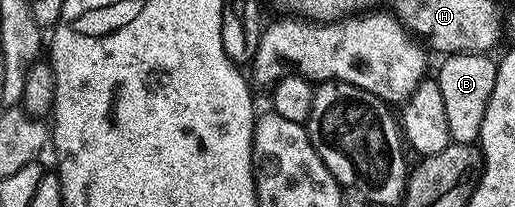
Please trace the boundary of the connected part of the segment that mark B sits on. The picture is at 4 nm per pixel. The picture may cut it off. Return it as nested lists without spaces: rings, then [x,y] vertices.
[[[451,53],[444,58],[441,70],[435,73],[439,83],[439,91],[443,91],[443,107],[447,111],[447,127],[450,142],[459,145],[472,145],[480,138],[483,115],[487,111],[487,103],[491,99],[491,91],[495,91],[495,75],[497,61],[489,53]]]

